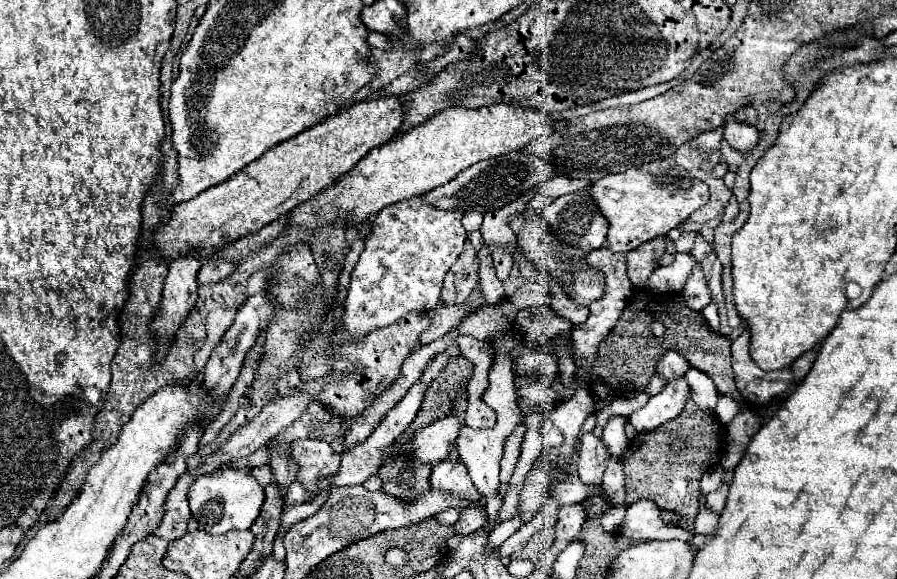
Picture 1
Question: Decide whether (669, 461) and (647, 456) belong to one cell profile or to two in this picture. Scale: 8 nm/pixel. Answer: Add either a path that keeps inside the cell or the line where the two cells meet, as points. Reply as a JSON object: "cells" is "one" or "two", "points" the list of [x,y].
{"cells":"one","points":[[661,454]]}

